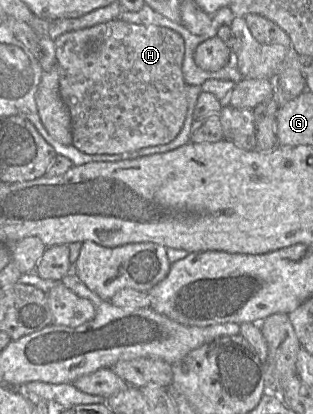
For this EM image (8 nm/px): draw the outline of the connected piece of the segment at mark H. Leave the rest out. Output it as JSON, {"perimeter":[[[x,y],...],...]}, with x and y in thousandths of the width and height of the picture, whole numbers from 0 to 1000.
{"perimeter":[[[383,43],[211,77],[173,97],[188,222],[227,283],[230,350],[262,370],[377,372],[524,350],[575,319],[597,273],[581,179],[591,128],[575,82],[530,65],[412,56]]]}

